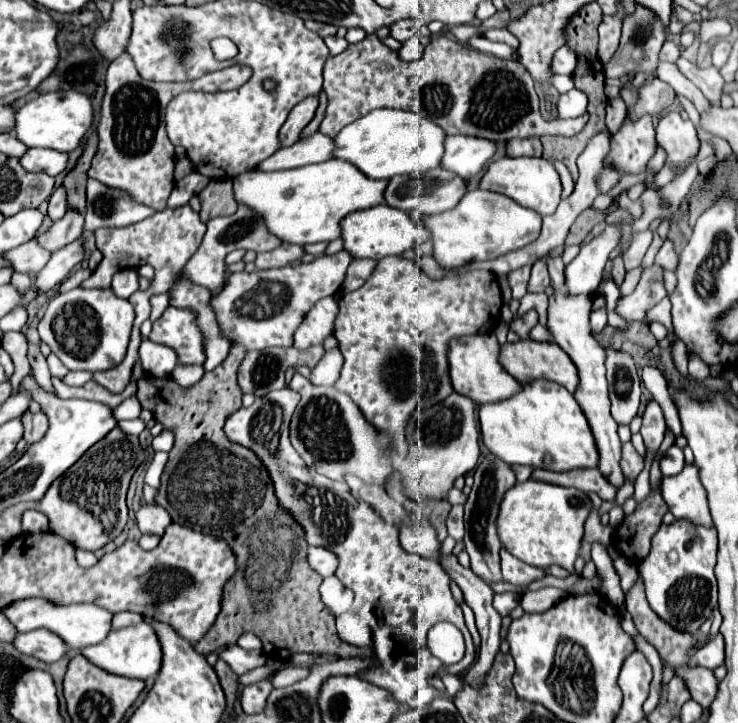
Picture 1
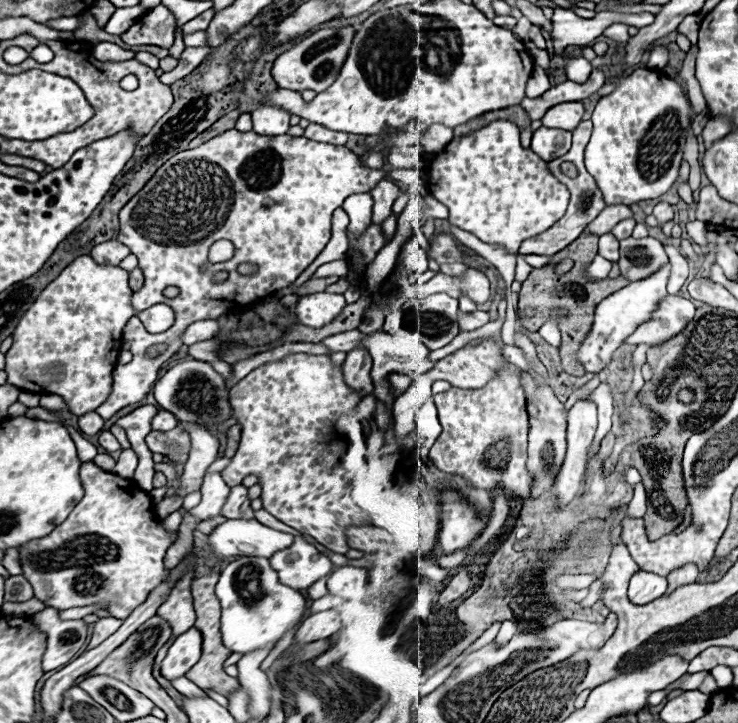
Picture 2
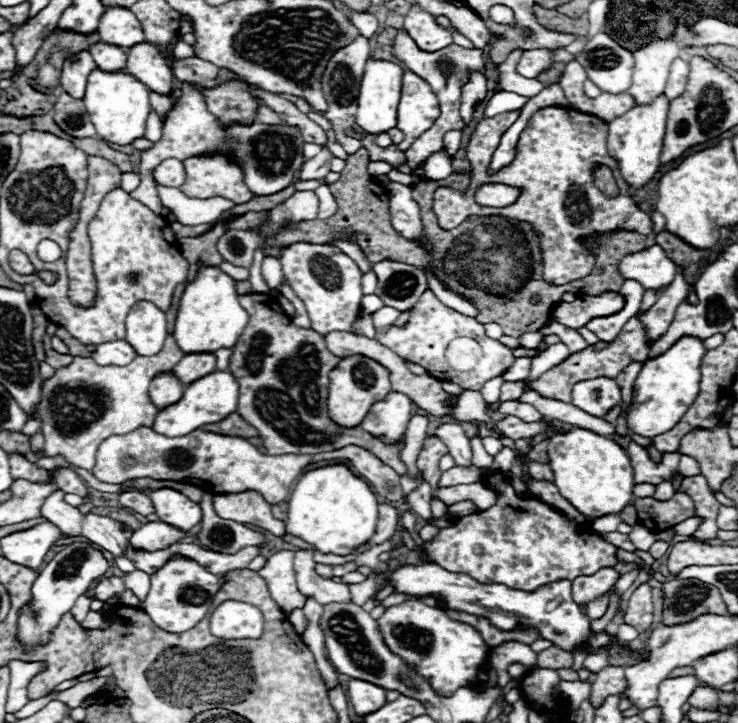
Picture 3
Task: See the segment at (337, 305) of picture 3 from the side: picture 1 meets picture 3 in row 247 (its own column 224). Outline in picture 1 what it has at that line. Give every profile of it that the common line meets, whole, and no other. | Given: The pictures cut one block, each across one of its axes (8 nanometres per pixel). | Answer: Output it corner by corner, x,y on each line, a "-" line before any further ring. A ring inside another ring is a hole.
342,250
330,256
322,254
310,264
230,274
226,286
212,296
216,318
224,336
232,342
242,342
246,350
292,346
294,332
310,312
310,308
320,298
332,296
340,290
350,262
350,252

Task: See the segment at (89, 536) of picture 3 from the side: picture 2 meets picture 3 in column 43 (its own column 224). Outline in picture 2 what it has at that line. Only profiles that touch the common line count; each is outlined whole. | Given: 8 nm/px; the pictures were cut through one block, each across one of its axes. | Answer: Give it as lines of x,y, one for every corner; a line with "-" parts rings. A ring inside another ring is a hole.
240,484
234,486
230,490
230,496
224,504
224,516
226,518
234,518
234,520
252,520
254,518
254,510
250,508
250,498
248,498
248,490

